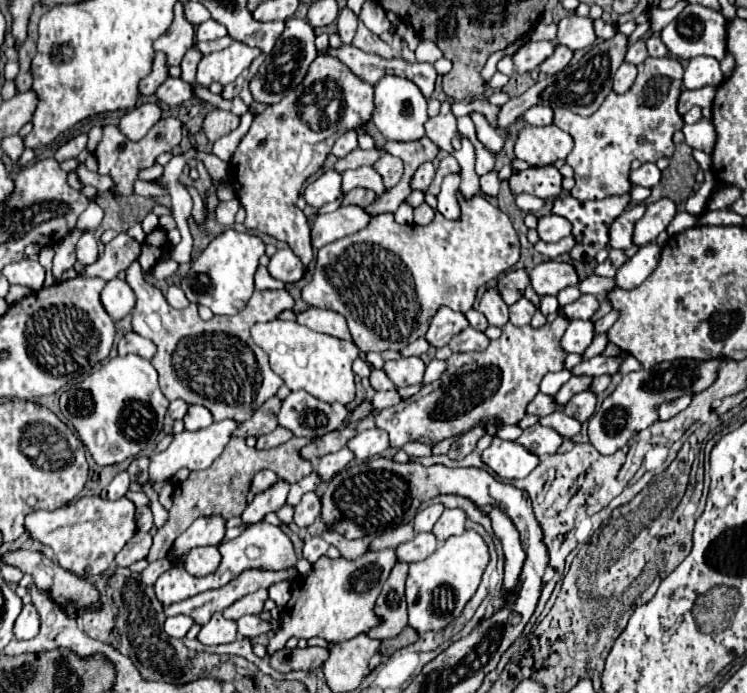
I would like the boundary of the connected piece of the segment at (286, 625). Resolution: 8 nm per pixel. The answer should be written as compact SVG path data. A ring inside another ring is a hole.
M395 550L365 552L355 560L345 558L331 560L327 556L319 558L307 574L299 574L293 578L291 600L281 612L279 630L267 644L267 656L285 648L291 636L305 640L319 636L335 644L365 634L365 630L371 630L379 622L379 618L373 614L375 600L395 564L397 564Z

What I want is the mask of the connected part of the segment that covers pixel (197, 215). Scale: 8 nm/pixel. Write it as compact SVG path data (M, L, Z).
M187 186L187 190L191 192L193 202L195 202L195 206L193 206L193 220L195 220L195 224L197 224L197 226L201 226L201 224L203 224L203 220L205 220L205 214L203 214L203 200L201 200L199 192L195 190L195 186Z

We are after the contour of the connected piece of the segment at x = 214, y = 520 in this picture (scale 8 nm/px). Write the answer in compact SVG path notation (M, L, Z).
M203 516L197 518L173 544L169 558L171 564L181 564L181 556L199 546L215 546L225 536L225 520L221 516Z

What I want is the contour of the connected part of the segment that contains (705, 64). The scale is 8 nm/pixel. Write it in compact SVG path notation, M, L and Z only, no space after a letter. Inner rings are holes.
M697 56L689 60L689 66L685 68L685 76L683 76L683 86L687 90L695 90L703 86L719 86L721 82L723 82L723 72L715 58Z

